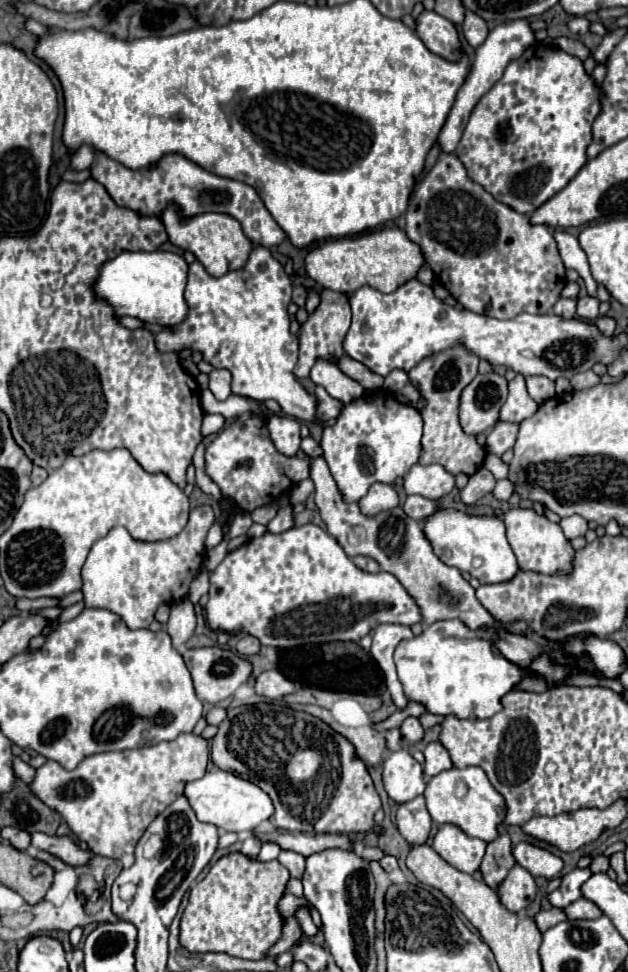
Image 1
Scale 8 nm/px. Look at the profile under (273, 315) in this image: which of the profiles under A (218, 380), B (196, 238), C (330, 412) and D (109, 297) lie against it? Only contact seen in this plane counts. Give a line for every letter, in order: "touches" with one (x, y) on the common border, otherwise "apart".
A: touches (229, 375)
B: touches (225, 272)
C: touches (313, 406)
D: touches (184, 300)

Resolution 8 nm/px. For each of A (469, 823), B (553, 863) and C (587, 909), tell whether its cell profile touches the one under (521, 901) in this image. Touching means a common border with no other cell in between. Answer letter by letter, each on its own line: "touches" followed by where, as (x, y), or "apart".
A: apart
B: touches (526, 870)
C: apart

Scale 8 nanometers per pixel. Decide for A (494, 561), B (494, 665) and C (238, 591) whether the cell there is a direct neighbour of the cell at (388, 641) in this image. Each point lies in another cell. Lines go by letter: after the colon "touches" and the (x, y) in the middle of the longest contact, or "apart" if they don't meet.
A: apart
B: touches (396, 669)
C: touches (391, 623)

